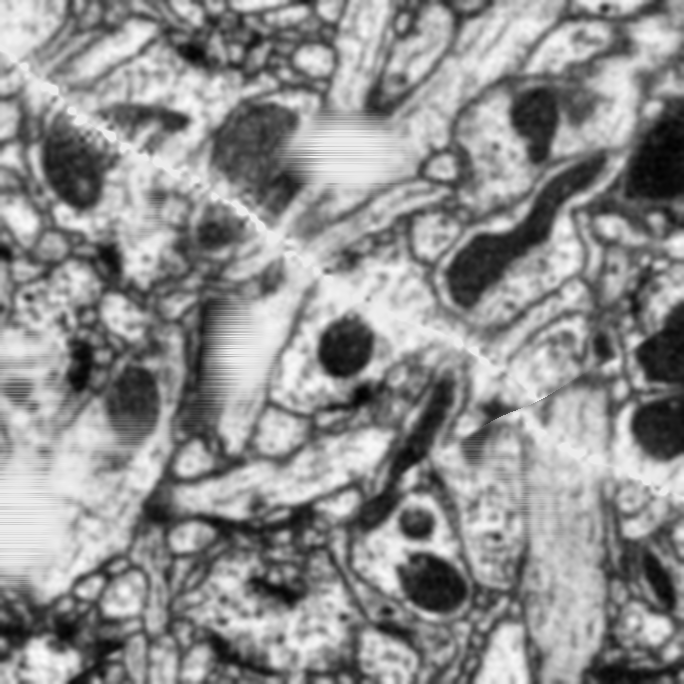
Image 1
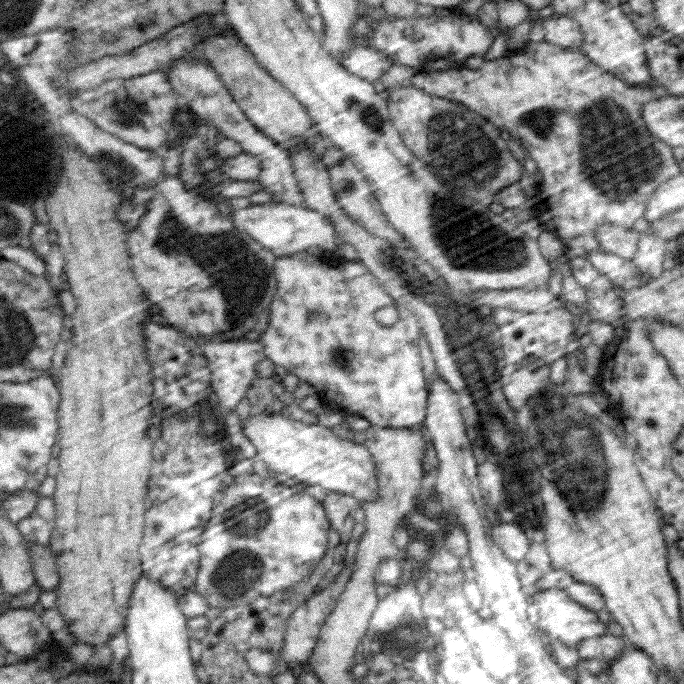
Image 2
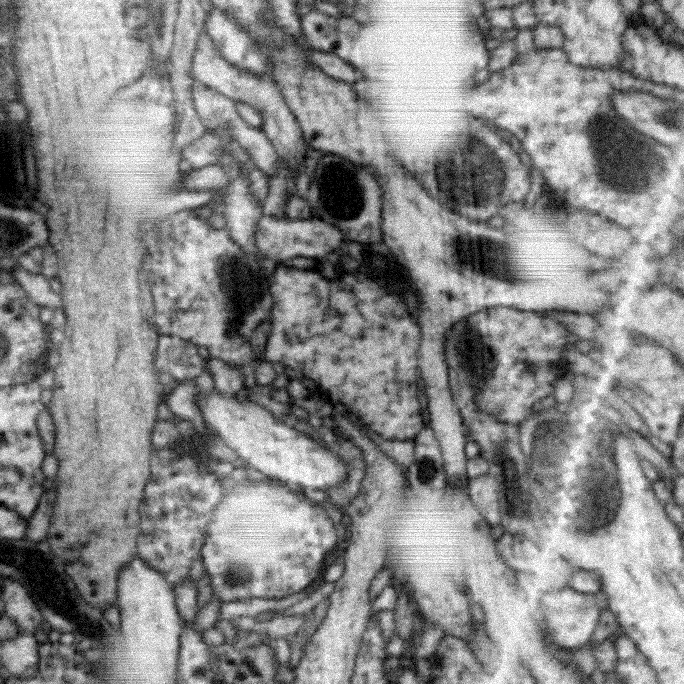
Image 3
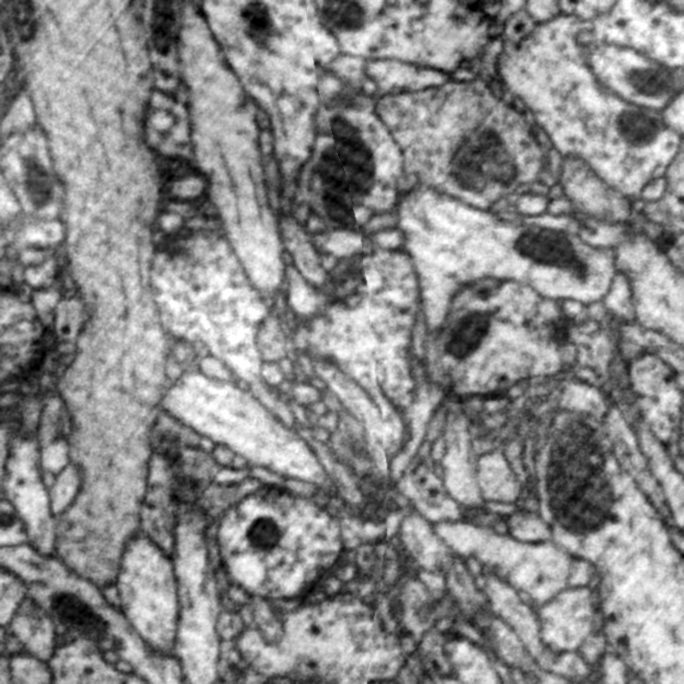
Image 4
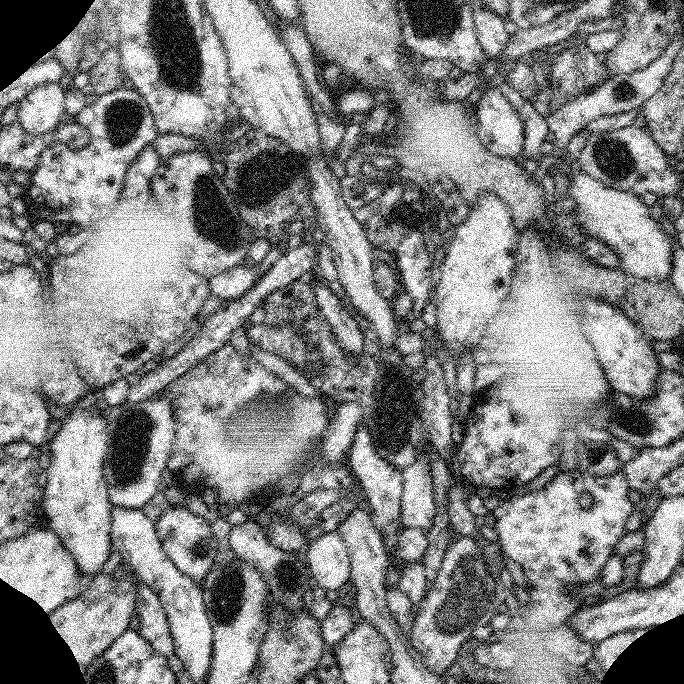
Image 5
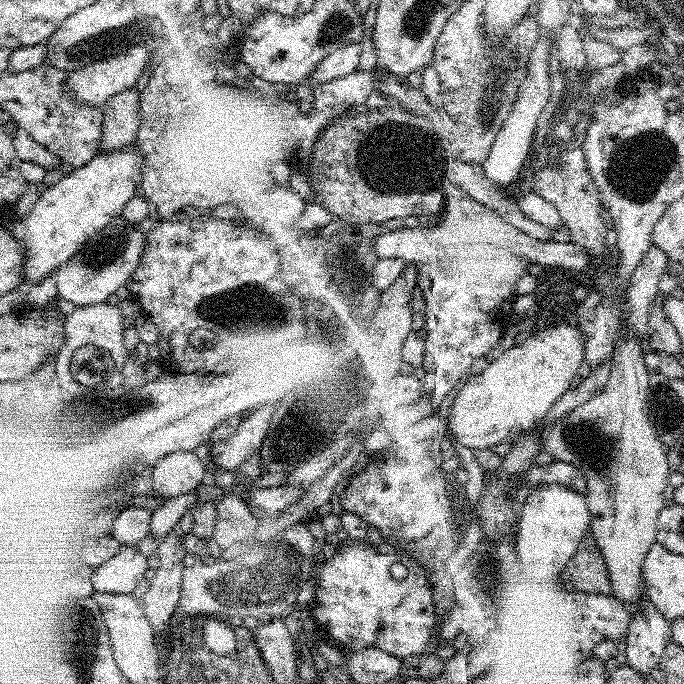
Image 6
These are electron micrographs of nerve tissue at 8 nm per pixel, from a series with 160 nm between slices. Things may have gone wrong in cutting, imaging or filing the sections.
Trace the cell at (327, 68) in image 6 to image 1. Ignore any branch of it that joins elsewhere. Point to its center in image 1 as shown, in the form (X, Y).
(98, 160)

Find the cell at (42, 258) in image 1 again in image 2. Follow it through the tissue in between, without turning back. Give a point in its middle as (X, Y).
(617, 241)

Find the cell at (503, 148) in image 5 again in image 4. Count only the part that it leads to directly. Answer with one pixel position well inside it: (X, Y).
(72, 315)

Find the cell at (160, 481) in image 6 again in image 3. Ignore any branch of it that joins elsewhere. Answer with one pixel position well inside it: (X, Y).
(484, 490)

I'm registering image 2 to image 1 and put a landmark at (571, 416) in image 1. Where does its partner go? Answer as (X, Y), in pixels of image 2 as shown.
(107, 401)

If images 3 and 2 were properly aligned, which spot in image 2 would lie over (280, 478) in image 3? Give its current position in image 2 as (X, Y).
(284, 468)

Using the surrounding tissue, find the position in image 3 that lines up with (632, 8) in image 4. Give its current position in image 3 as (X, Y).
(629, 31)

